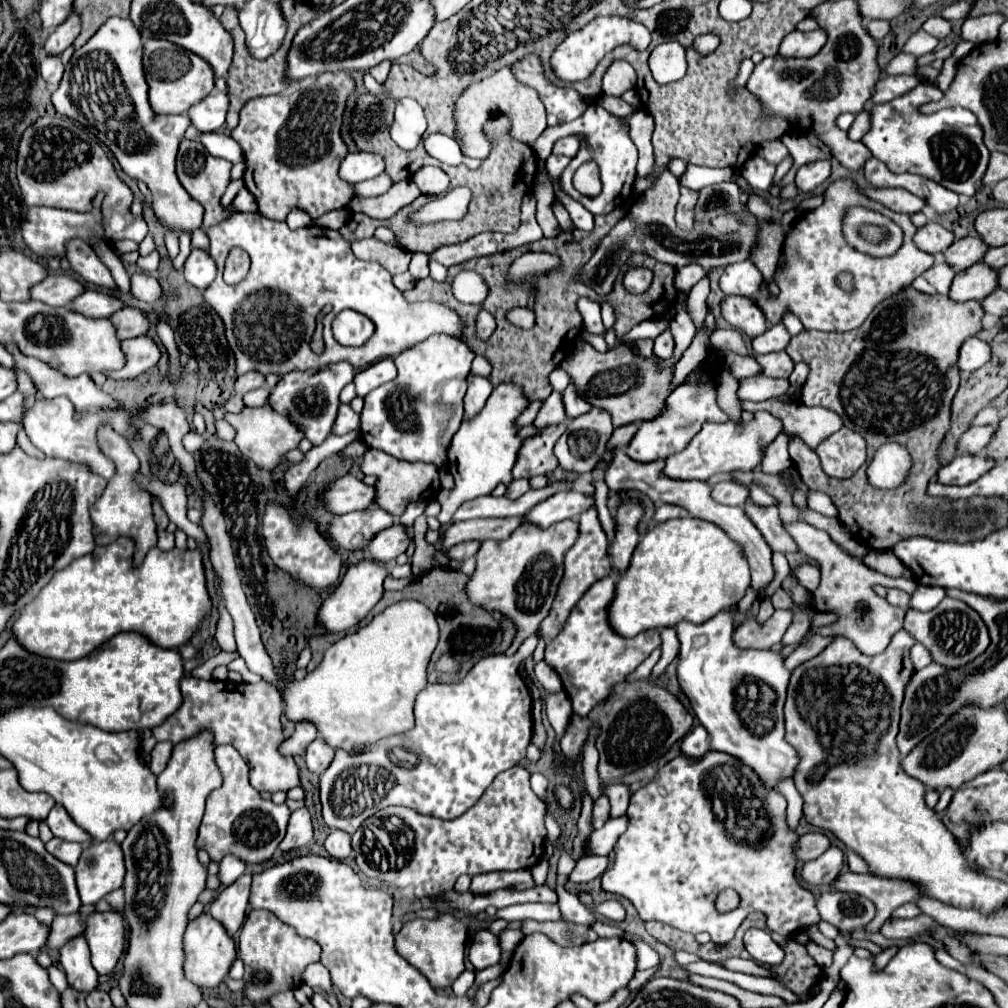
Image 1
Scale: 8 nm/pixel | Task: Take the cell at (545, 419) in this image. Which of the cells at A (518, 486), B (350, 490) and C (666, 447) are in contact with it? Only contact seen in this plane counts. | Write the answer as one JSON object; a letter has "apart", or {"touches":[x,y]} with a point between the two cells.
{"A":"apart","B":"apart","C":"apart"}

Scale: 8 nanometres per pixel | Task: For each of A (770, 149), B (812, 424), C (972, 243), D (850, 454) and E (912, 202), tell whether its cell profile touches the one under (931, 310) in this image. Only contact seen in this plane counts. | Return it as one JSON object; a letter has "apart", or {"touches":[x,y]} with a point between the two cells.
{"A":"apart","B":{"touches":[824,407]},"C":"apart","D":{"touches":[832,476]},"E":"apart"}

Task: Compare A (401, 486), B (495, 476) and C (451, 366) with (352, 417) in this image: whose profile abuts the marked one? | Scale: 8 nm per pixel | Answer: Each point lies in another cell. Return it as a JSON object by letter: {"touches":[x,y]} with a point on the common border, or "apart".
{"A":"apart","B":"apart","C":{"touches":[360,423]}}

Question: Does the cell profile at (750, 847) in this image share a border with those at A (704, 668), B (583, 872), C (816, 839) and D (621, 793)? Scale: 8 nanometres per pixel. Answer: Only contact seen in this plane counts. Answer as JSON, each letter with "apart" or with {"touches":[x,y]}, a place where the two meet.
{"A":{"touches":[747,766]},"B":{"touches":[606,868]},"C":{"touches":[795,849]},"D":{"touches":[628,805]}}

